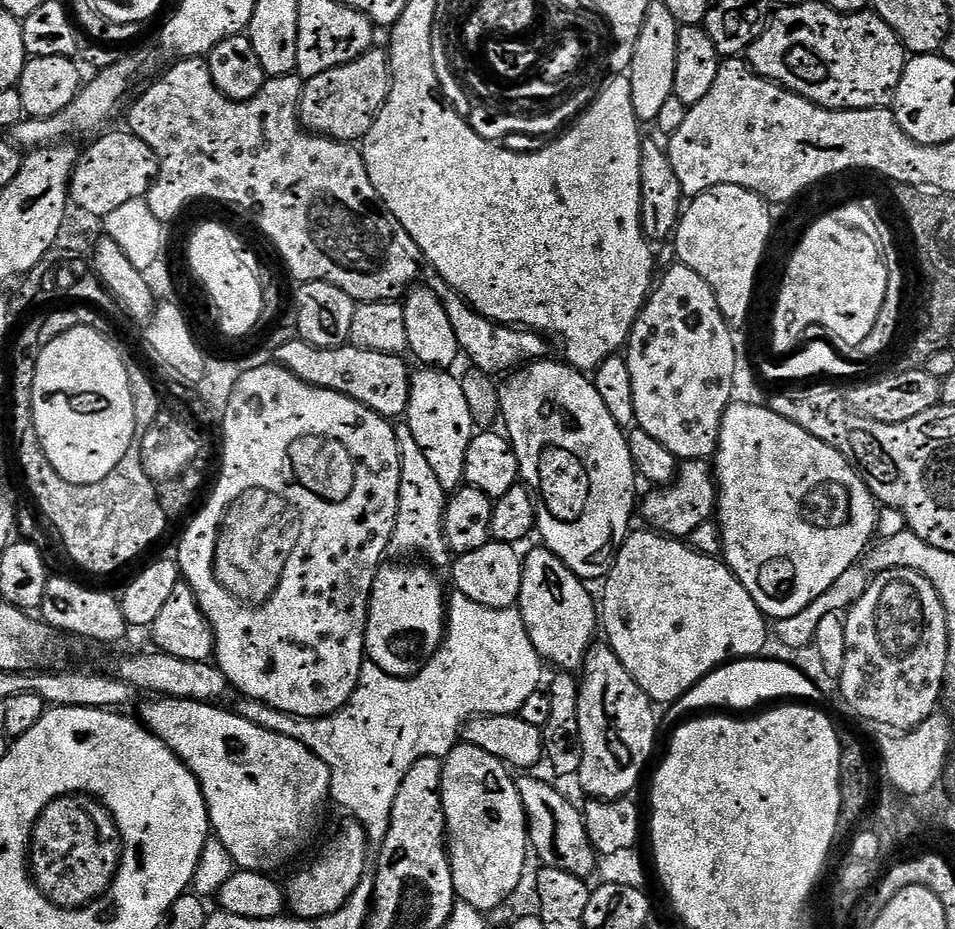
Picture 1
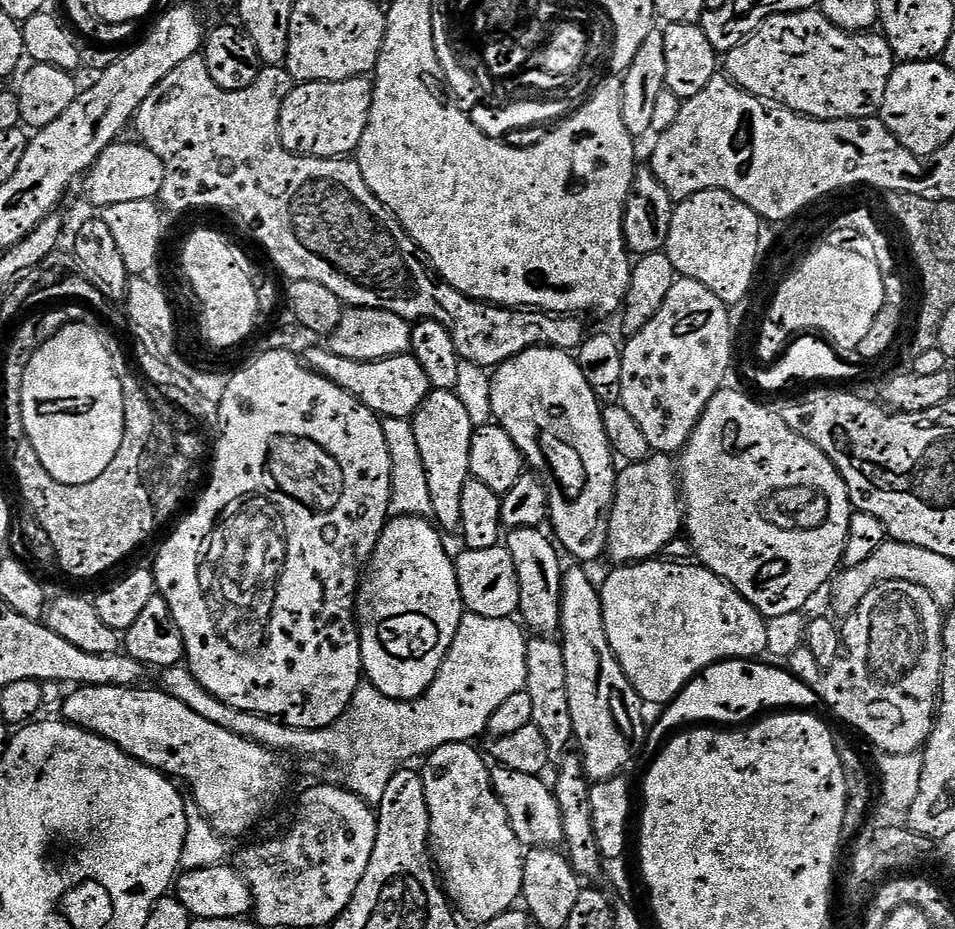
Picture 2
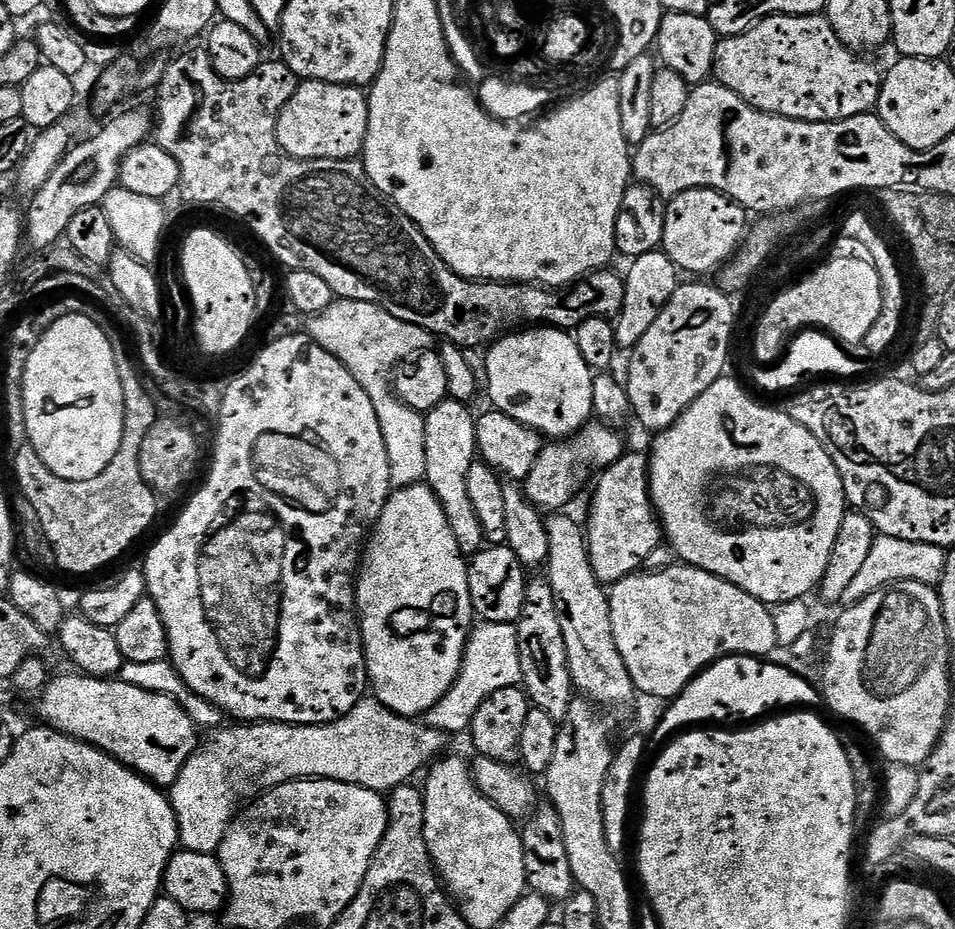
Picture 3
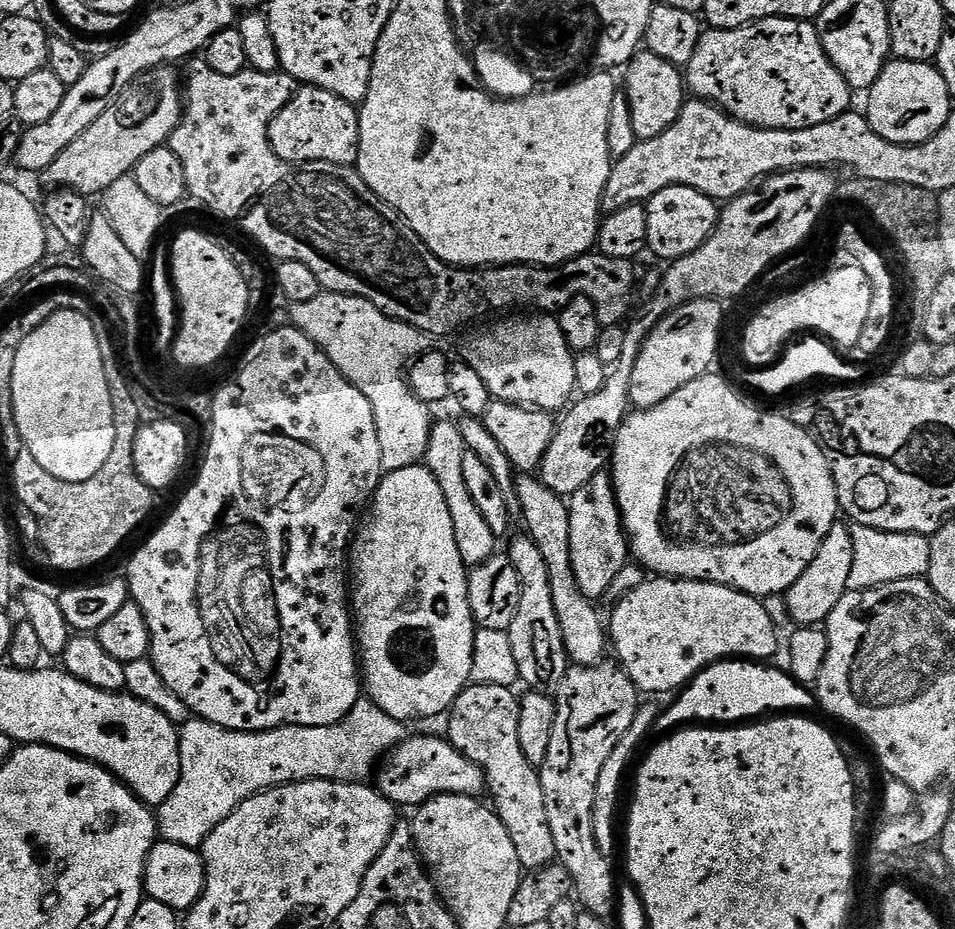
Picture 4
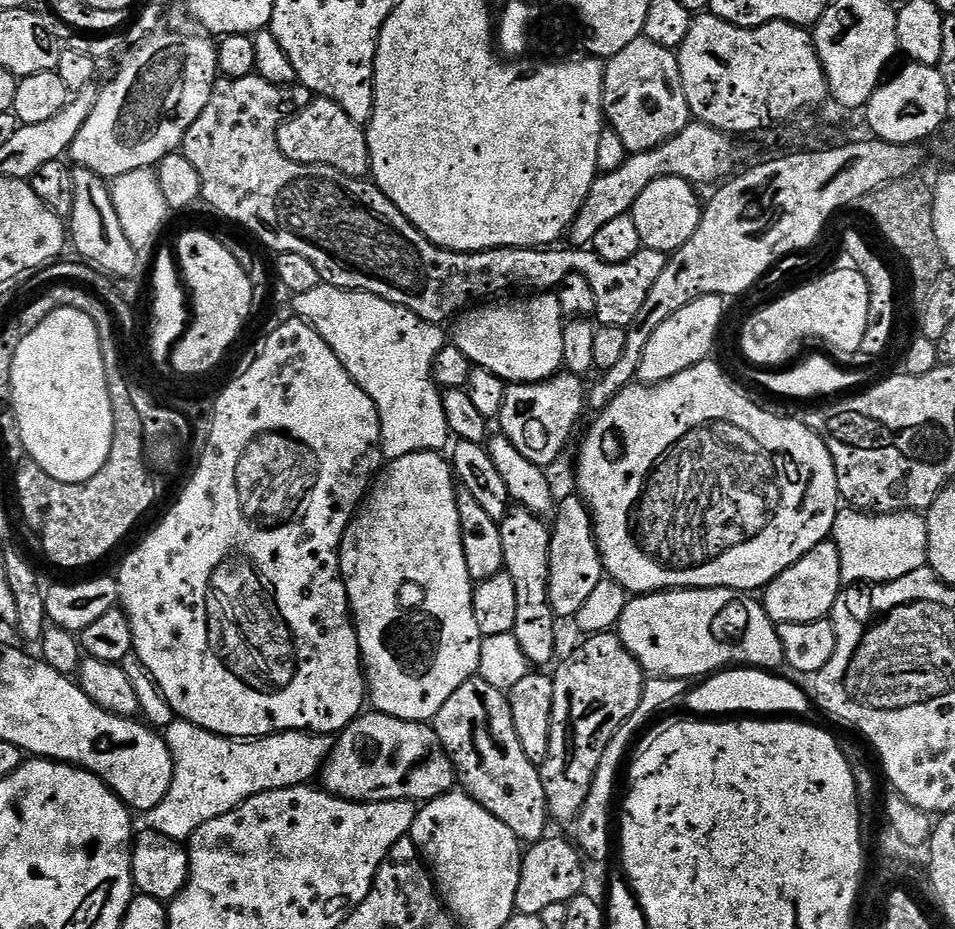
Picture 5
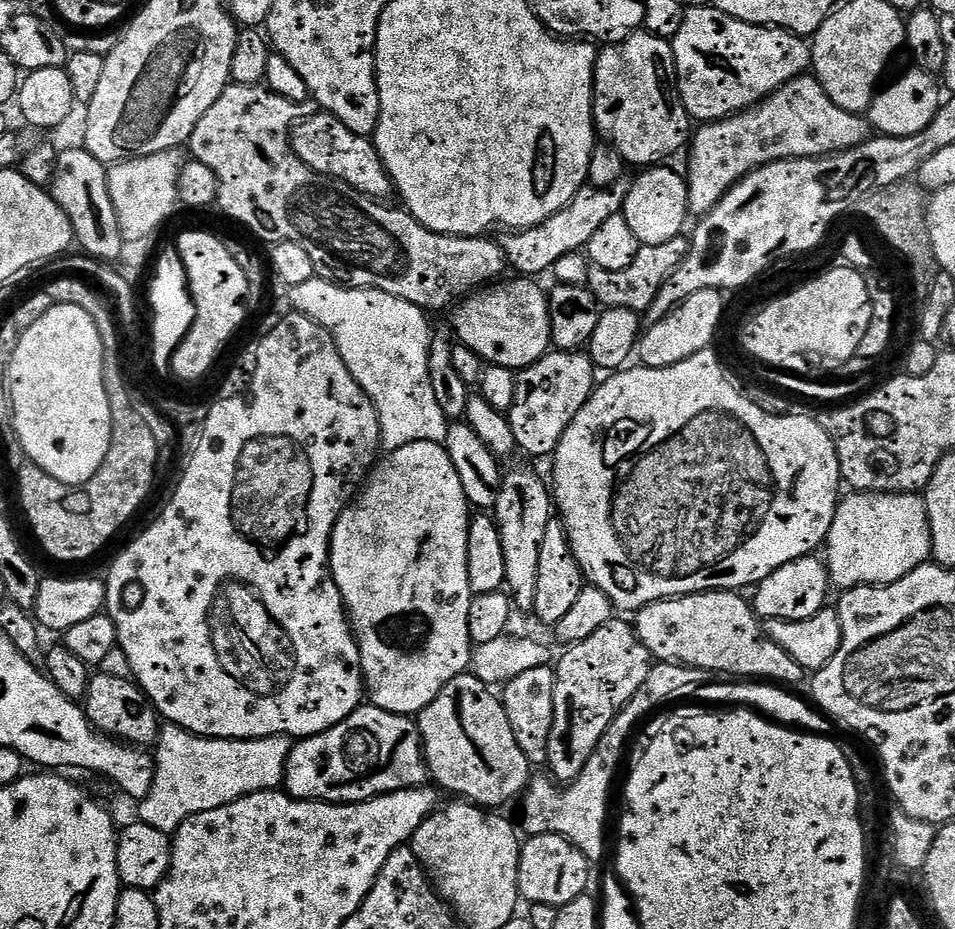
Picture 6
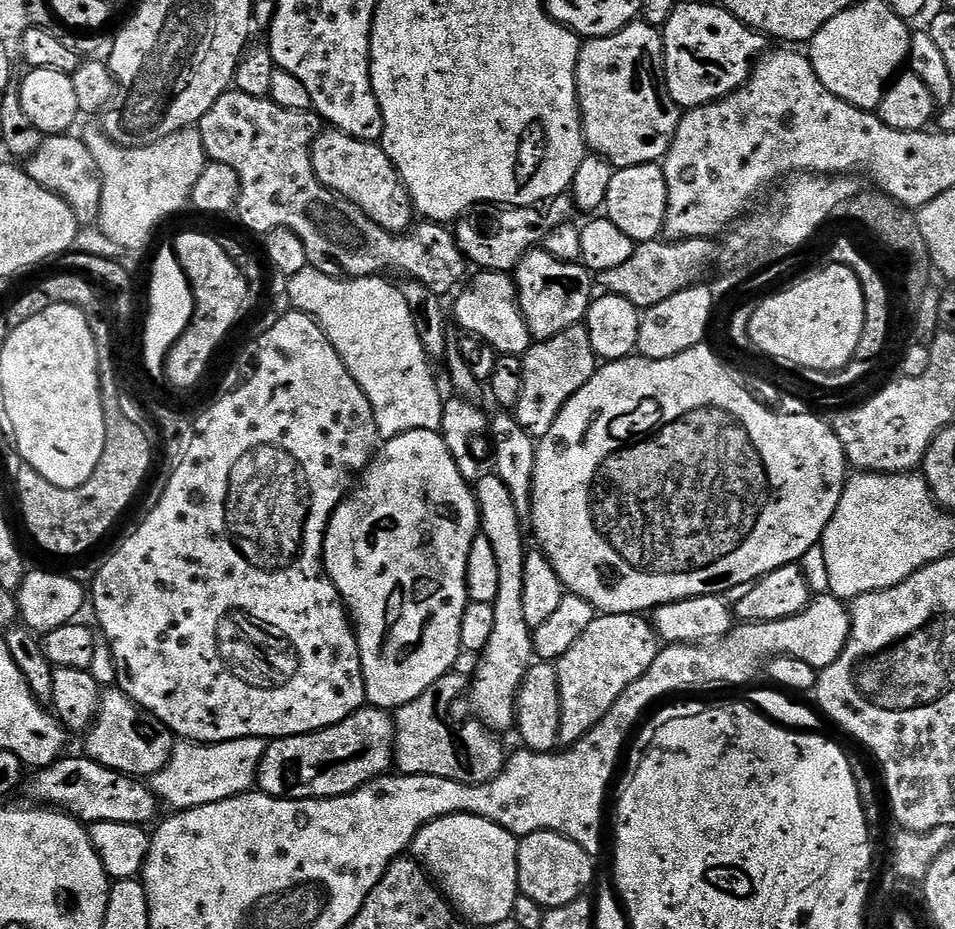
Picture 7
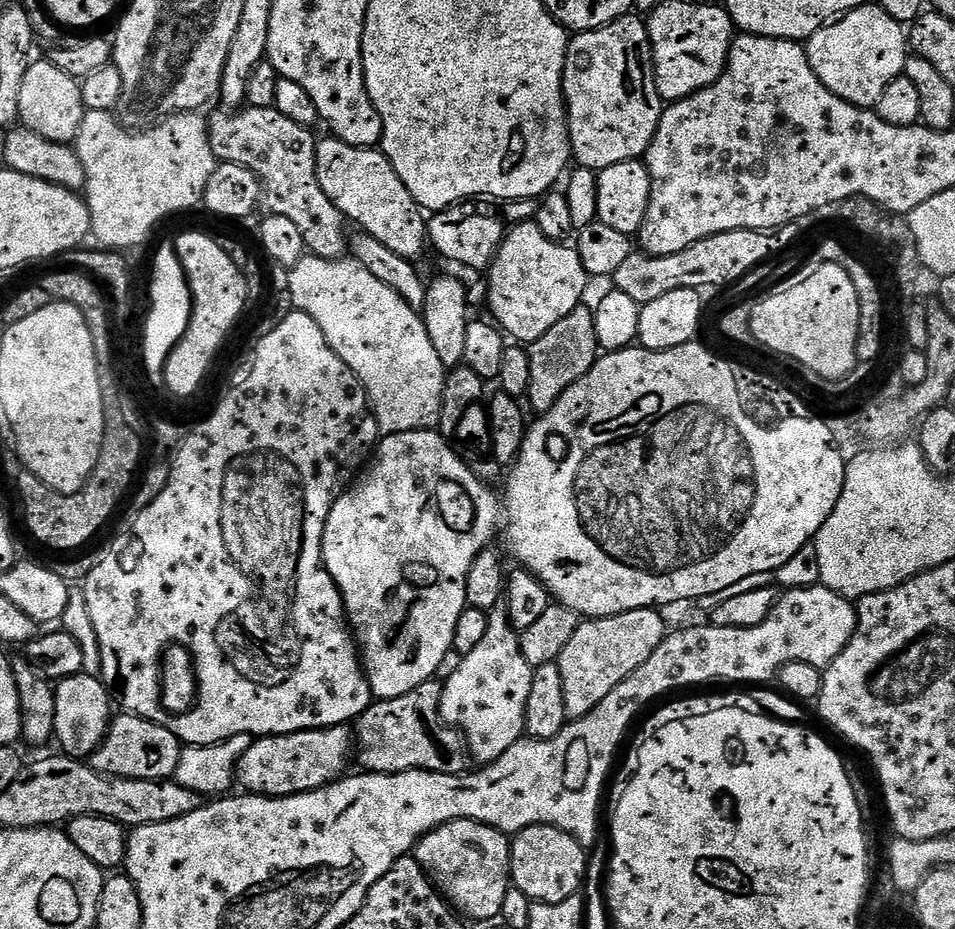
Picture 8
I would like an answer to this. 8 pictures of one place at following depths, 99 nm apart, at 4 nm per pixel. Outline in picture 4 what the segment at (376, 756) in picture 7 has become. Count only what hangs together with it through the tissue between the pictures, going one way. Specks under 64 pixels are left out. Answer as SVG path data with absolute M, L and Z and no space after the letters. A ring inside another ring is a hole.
M409 735L379 761L374 772L375 778L374 784L378 791L397 806L419 806L434 796L480 798L488 787L482 769L470 762L470 758L466 758L466 754L457 750L443 735Z

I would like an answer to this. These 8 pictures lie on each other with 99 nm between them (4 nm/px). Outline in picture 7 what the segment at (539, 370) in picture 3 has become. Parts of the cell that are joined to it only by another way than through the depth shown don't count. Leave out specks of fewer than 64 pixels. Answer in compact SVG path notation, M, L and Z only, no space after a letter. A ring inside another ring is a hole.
M480 270L475 274L477 276L472 281L469 279L455 293L455 296L457 295L456 305L453 308L451 305L450 308L455 327L457 324L461 328L459 330L461 333L476 336L482 342L486 342L501 356L523 357L524 353L532 347L534 341L528 329L524 312L520 308L520 293L516 290L515 279L508 272Z

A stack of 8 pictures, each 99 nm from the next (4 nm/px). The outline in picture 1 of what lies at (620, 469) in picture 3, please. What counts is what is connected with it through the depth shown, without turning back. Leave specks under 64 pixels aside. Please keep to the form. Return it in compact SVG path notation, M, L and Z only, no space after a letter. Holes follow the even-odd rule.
M686 460L679 465L678 475L671 484L656 486L648 497L643 497L642 512L648 519L647 527L665 536L686 538L702 522L713 519L718 508L718 489L714 468L708 460Z

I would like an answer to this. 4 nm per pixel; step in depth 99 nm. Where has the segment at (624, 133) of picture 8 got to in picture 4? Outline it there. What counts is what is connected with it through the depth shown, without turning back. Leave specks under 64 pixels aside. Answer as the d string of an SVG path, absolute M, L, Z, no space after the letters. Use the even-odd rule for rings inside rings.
M649 50L637 51L636 55L631 57L627 68L626 95L628 103L632 106L636 139L637 141L649 140L662 134L662 130L669 128L680 117L686 99L686 80L677 65Z

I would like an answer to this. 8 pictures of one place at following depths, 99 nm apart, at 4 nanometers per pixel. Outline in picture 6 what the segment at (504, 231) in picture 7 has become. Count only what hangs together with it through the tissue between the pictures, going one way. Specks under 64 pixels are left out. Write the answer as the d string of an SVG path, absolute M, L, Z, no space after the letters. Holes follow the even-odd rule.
M622 179L612 188L594 188L591 186L580 188L574 199L559 212L558 218L553 218L540 224L539 235L541 234L541 241L536 240L532 244L533 233L528 230L521 231L519 234L504 234L508 236L499 237L498 243L503 248L509 265L513 269L515 267L532 267L548 270L555 264L557 256L561 256L567 252L580 252L587 249L590 238L594 238L594 233L602 227L602 222L606 222L606 218L614 218L623 209L624 199L628 193L628 186L629 181ZM563 228L564 233L561 234L560 240L553 242L552 249L548 245L552 240L552 235L555 232L562 231Z

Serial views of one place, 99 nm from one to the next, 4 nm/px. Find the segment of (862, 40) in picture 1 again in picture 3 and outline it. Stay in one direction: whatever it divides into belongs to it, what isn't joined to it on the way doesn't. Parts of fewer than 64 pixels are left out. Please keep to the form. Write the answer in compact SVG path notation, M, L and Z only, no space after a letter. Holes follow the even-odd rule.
M817 14L815 16L765 16L763 20L757 22L753 27L747 28L742 34L737 36L725 36L717 43L716 53L713 56L712 71L714 73L715 83L726 86L738 94L750 106L754 106L759 112L769 112L775 116L785 116L795 120L805 120L806 122L834 122L835 120L845 120L871 113L876 107L880 97L880 81L882 79L881 69L876 69L870 61L864 60L863 55L857 54L851 48L846 47L844 43L834 34L830 26L827 15Z

